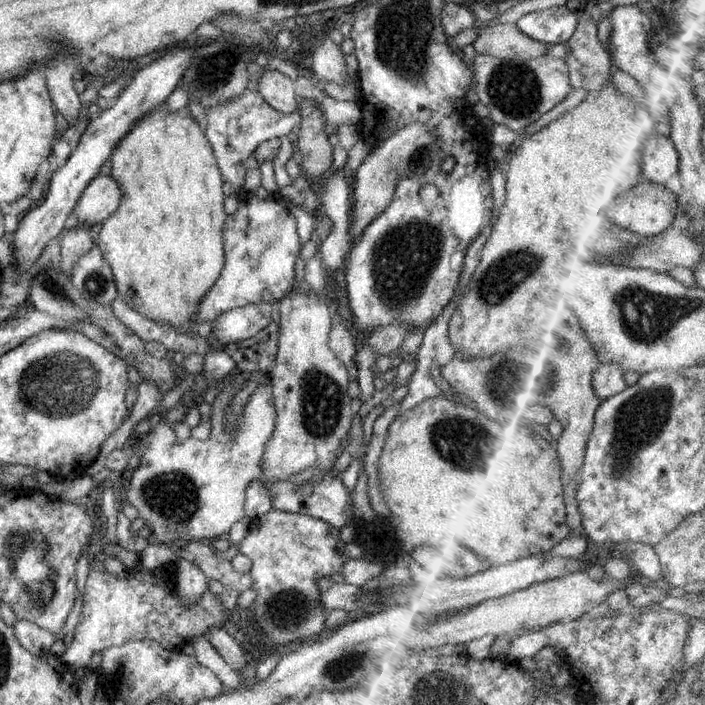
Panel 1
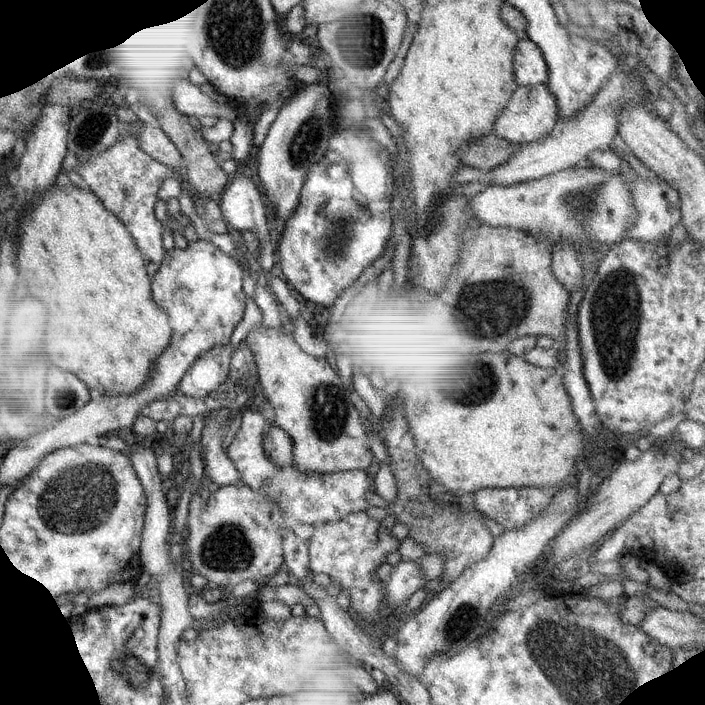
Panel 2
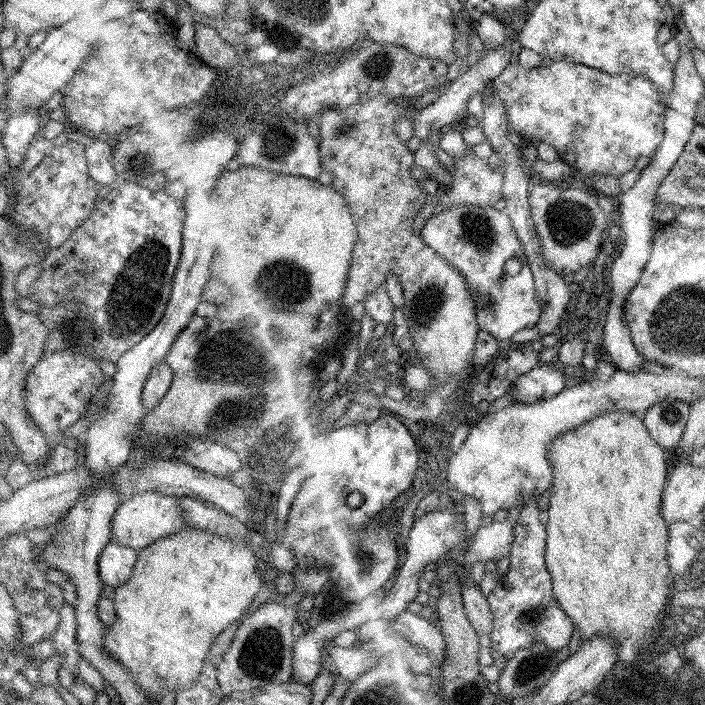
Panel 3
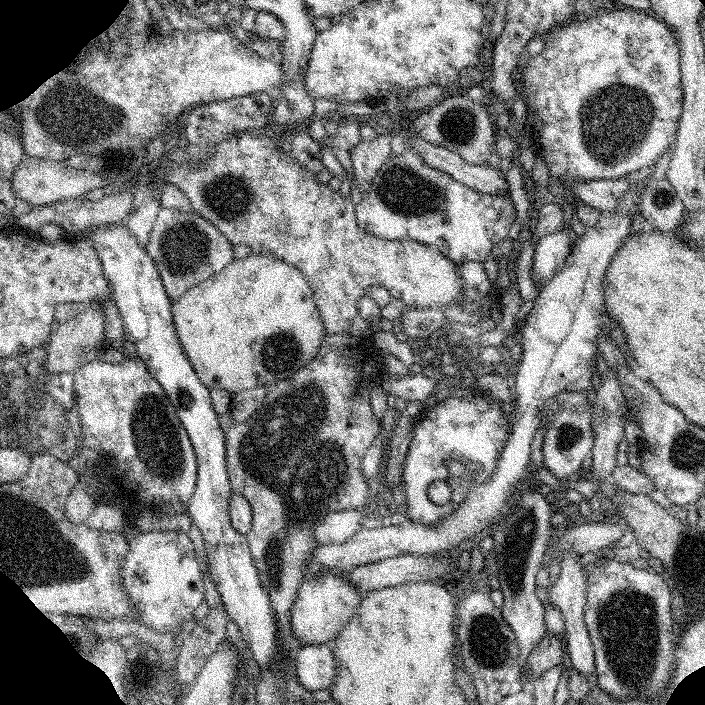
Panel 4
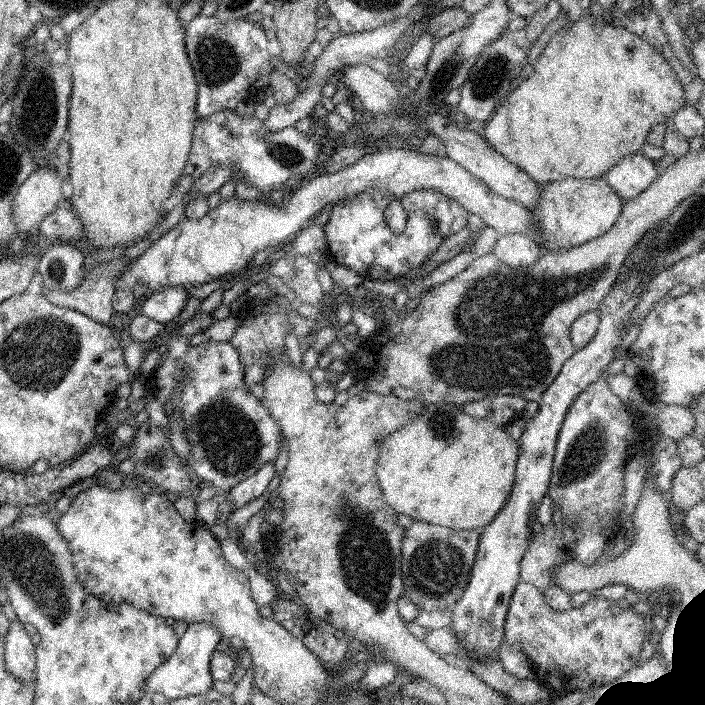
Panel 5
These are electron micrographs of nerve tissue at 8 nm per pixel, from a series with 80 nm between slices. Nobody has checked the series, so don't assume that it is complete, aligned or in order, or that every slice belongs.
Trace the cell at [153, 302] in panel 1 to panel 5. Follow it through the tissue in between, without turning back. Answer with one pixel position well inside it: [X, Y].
[132, 122]

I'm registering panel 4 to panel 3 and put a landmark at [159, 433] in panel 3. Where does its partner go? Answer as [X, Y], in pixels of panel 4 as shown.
[270, 541]

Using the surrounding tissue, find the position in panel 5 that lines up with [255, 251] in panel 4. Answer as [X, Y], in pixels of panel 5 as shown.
[384, 510]

